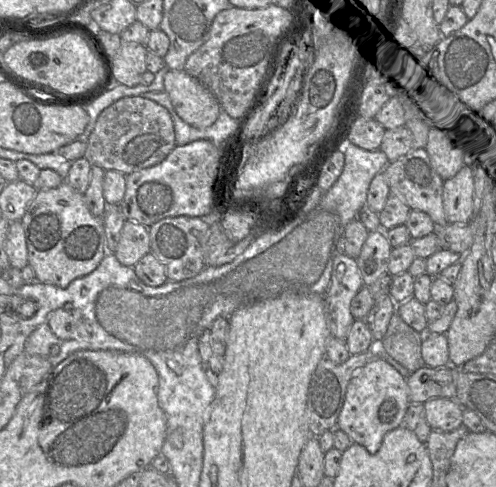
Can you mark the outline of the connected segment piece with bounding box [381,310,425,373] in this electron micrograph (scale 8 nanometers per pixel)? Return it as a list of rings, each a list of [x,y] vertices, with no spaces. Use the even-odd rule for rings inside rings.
[[[395,310],[381,339],[384,350],[410,373],[425,366],[421,345],[425,333],[410,327]]]

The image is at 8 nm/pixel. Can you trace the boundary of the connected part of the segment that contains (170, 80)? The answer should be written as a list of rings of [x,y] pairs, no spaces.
[[[168,70],[164,89],[178,116],[192,127],[211,126],[222,110],[212,92],[185,70]]]

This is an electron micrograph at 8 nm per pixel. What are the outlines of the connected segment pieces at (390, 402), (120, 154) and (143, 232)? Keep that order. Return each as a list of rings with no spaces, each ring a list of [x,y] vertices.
[[[373,358],[352,376],[337,419],[337,428],[370,454],[375,454],[384,435],[401,425],[409,405],[406,379],[385,359]]]
[[[129,96],[117,100],[100,113],[88,138],[85,157],[92,166],[129,175],[161,163],[175,146],[169,111],[153,100]]]
[[[131,220],[125,221],[114,252],[122,265],[134,267],[142,257],[151,252],[148,229]]]

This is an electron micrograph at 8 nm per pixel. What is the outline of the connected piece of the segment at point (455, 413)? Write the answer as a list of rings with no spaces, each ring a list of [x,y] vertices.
[[[433,398],[423,403],[432,430],[452,431],[462,425],[463,407],[456,399]]]

